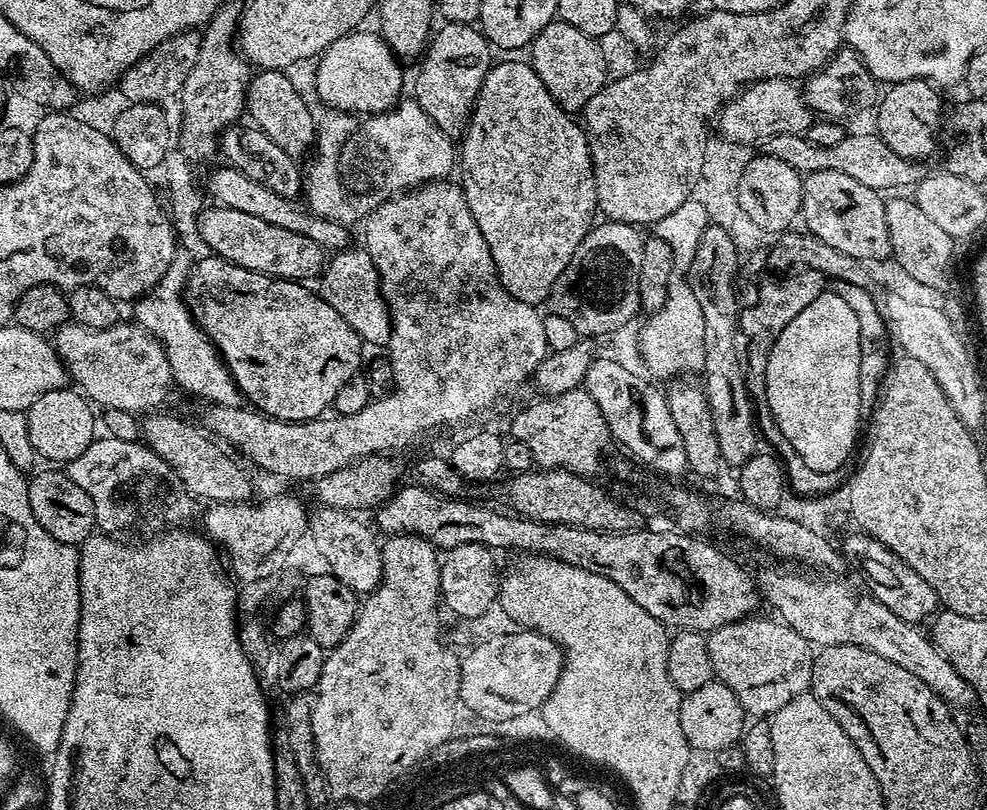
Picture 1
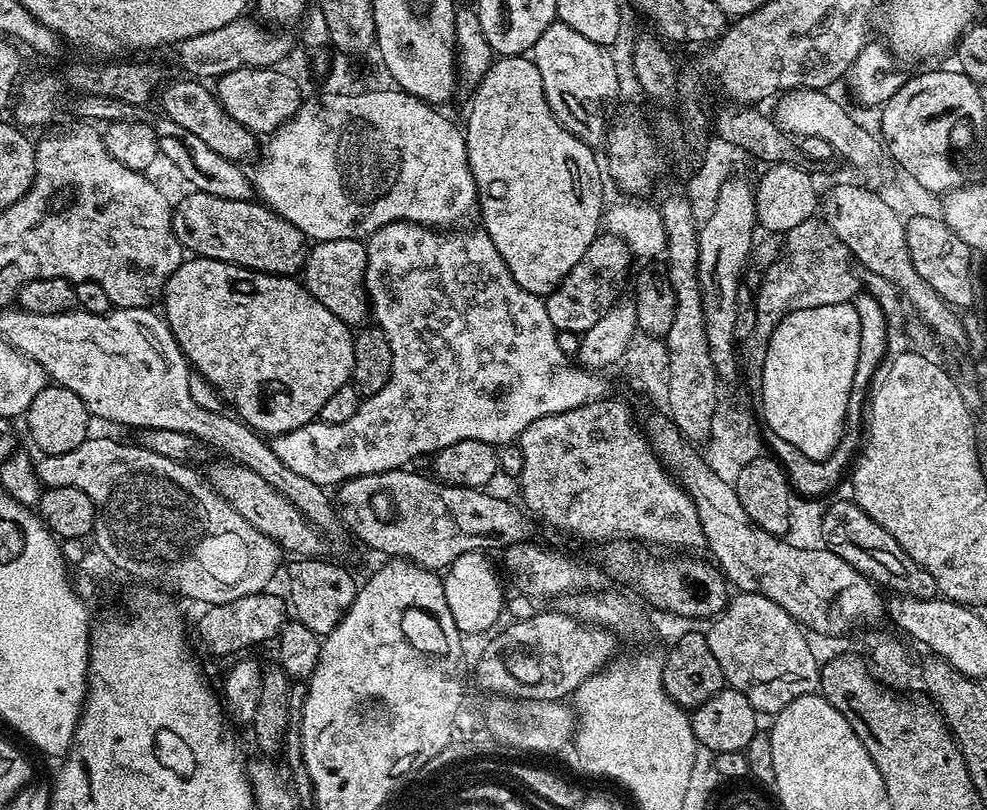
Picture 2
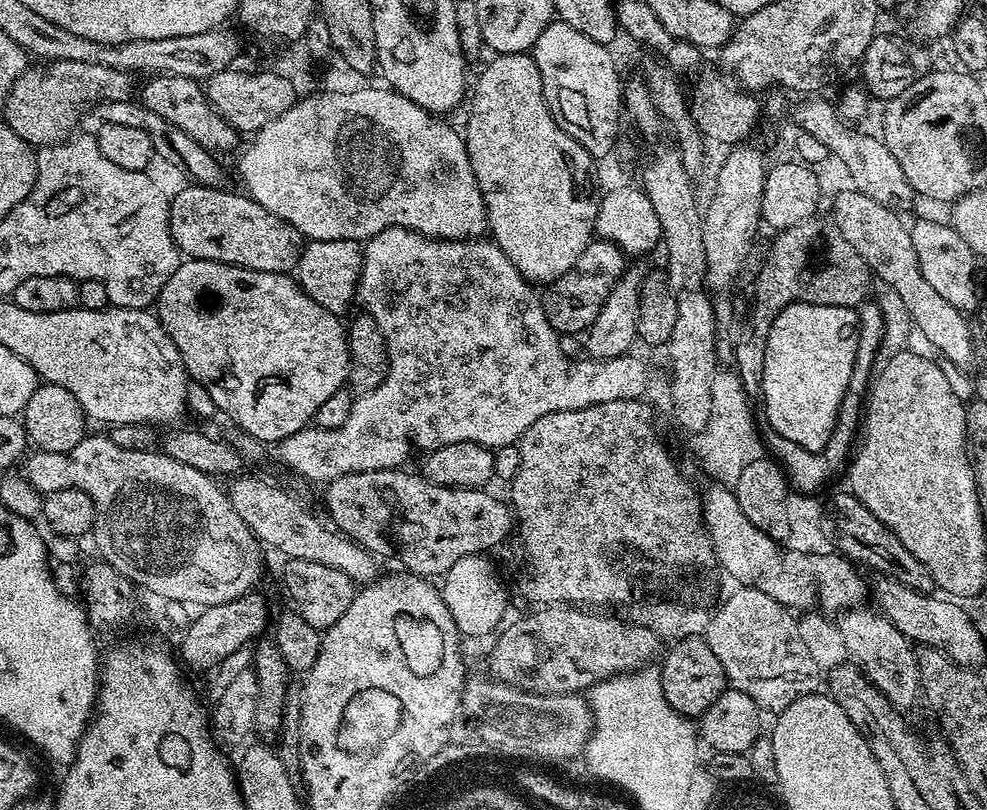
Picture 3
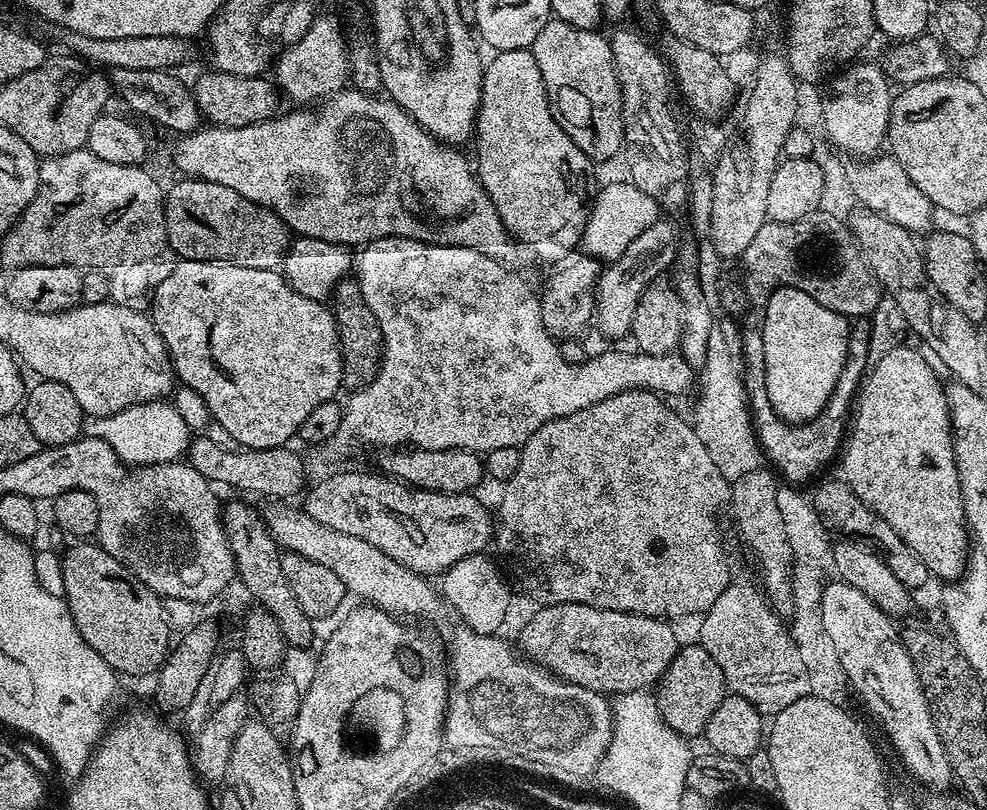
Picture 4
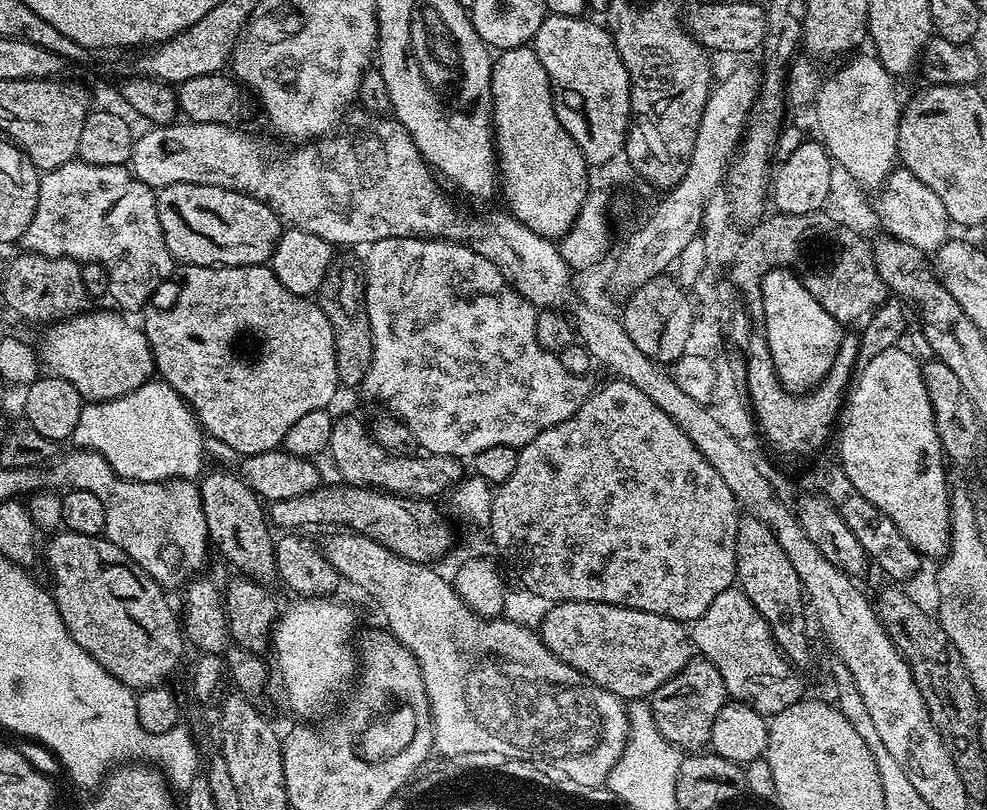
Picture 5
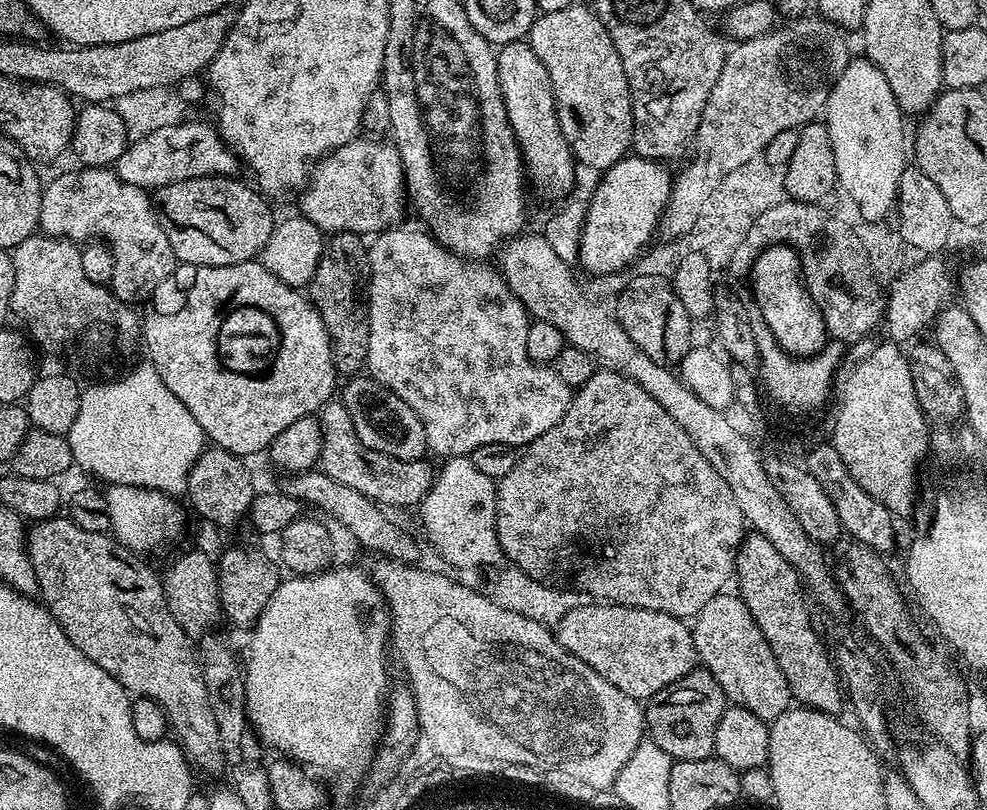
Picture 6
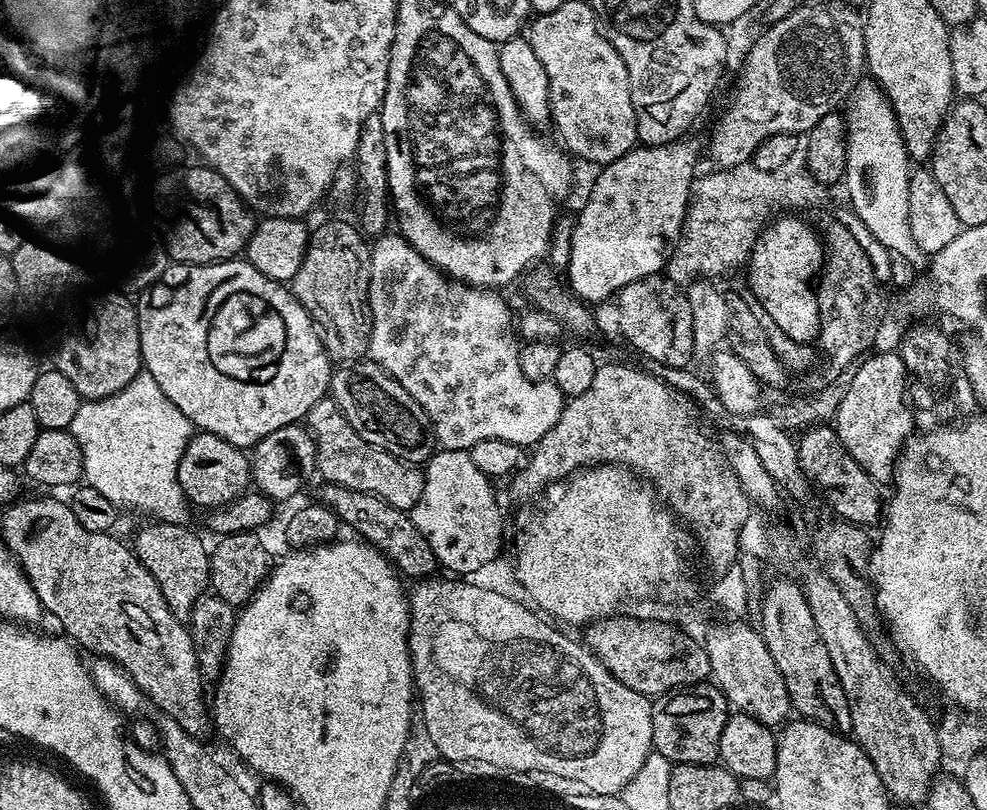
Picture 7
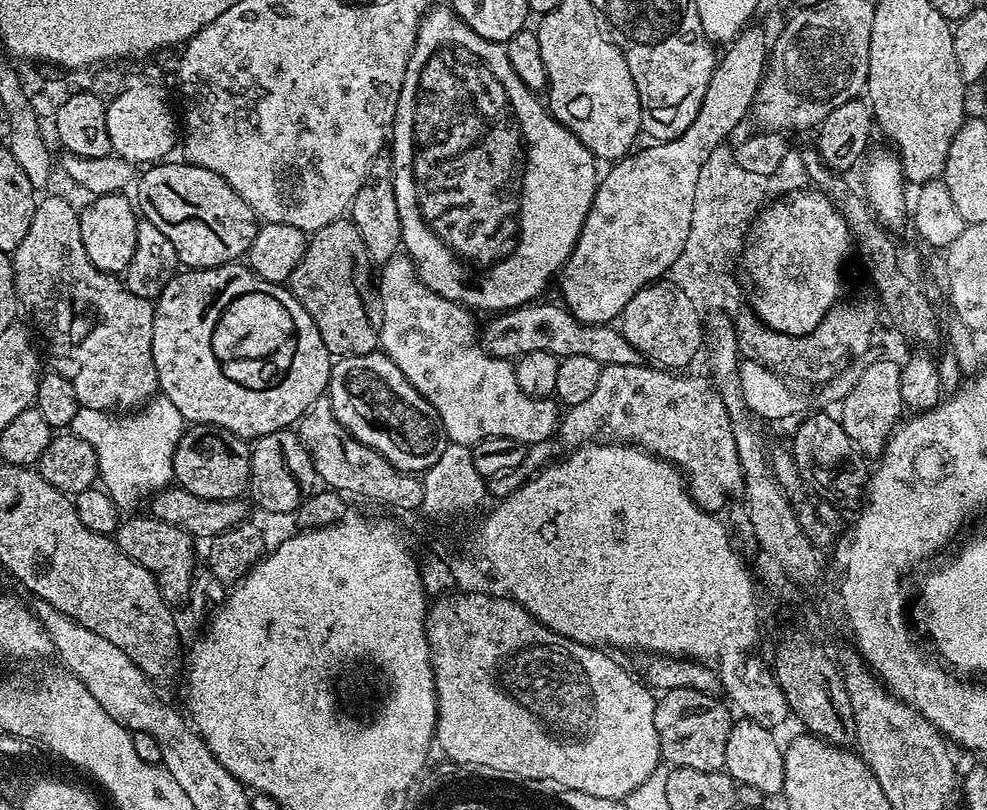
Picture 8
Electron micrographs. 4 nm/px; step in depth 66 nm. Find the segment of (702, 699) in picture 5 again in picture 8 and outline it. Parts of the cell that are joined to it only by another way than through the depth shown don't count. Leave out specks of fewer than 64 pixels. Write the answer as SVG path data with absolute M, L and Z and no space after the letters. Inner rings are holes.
M669 688L657 699L654 726L658 730L660 755L672 768L719 772L726 762L726 742L734 723L734 712L723 699L693 688Z

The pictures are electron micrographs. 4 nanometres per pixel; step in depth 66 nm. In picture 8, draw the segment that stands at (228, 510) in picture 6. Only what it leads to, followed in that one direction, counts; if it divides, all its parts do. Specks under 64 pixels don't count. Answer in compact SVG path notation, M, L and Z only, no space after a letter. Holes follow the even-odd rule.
M192 424L185 427L173 454L173 474L179 487L198 494L198 498L235 500L245 495L251 474L249 441L230 430L213 424Z

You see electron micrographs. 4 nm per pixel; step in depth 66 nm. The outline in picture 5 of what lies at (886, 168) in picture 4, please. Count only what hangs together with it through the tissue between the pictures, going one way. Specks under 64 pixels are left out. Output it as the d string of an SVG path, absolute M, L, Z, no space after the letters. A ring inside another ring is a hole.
M896 166L889 173L881 194L874 200L874 207L880 219L883 231L889 237L902 242L910 242L919 252L933 254L950 238L950 221L946 214L946 206L942 206L938 194L930 190L920 179L914 178L910 170L903 166Z

